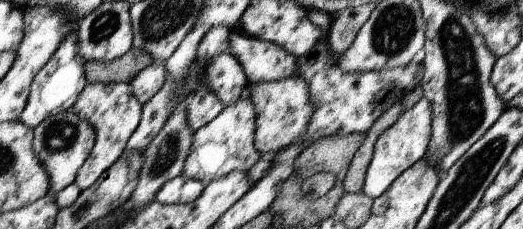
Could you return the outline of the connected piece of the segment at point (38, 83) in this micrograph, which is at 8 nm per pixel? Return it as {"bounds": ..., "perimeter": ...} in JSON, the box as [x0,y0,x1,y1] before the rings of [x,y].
{"bounds":[20,28,87,128],"perimeter":[[[73,28],[69,34],[63,36],[63,42],[59,44],[57,52],[51,54],[48,64],[45,64],[39,74],[35,76],[30,87],[30,94],[20,116],[20,122],[28,128],[39,126],[43,120],[48,117],[55,116],[59,112],[71,110],[79,98],[79,94],[87,86],[85,79],[84,66],[86,61],[79,54],[79,40],[77,39],[77,29]]]}

